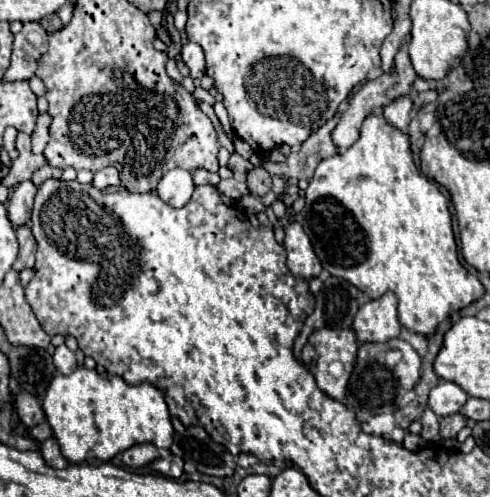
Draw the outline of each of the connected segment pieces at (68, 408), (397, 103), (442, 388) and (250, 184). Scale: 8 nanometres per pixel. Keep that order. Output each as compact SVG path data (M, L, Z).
M83 365L71 375L53 375L43 397L43 413L53 429L53 437L61 445L61 453L71 463L87 459L109 461L137 443L153 443L167 449L173 439L169 409L157 387L149 383L133 387L117 375L99 375Z
M413 91L407 95L401 95L397 99L393 99L391 103L387 103L383 107L383 115L385 119L393 125L399 127L401 131L407 131L409 121L415 117L415 107L413 107Z
M439 381L429 393L429 407L437 417L447 417L459 411L467 401L467 393L453 381Z
M253 167L247 173L247 189L249 189L249 195L253 195L253 197L261 197L261 195L269 193L271 191L271 175L263 167Z

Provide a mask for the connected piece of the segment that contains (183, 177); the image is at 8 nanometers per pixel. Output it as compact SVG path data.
M171 169L167 171L159 185L157 185L157 195L171 207L183 207L187 205L187 201L191 199L193 195L193 179L191 179L191 173L187 169Z

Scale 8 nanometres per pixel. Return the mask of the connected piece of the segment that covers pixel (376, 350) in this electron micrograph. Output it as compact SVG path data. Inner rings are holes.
M391 339L387 343L359 343L355 367L351 373L351 387L347 385L347 405L361 409L365 413L375 413L379 407L393 407L403 397L405 391L411 391L421 375L421 357L419 353L403 339ZM389 349L399 349L403 359L395 367L385 365L385 353Z

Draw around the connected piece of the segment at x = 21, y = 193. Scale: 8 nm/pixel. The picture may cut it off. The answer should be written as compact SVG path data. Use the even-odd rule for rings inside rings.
M23 181L13 187L11 197L7 201L7 213L9 213L9 221L15 229L29 221L35 193L37 193L37 187L33 185L33 181Z

